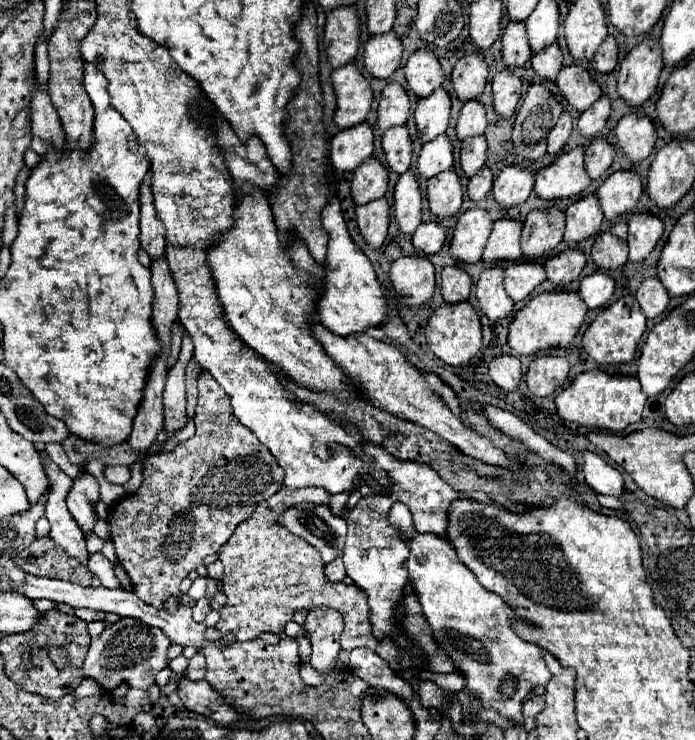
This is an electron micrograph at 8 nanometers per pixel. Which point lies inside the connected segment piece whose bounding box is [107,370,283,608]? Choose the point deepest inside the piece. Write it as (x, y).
(191, 499)

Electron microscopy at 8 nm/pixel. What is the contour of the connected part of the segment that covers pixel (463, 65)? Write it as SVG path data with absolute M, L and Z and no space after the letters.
M479 54L463 56L451 72L453 90L461 102L477 100L485 88L485 80L487 80L487 62Z

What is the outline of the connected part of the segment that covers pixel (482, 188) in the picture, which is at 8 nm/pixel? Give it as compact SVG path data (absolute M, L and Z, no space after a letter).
M483 166L467 184L467 196L471 202L479 202L487 196L487 192L493 186L493 174L487 166Z

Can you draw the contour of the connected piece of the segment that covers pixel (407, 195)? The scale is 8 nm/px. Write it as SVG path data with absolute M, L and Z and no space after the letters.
M405 172L399 176L393 190L393 214L401 234L411 236L421 224L421 192L415 176Z

